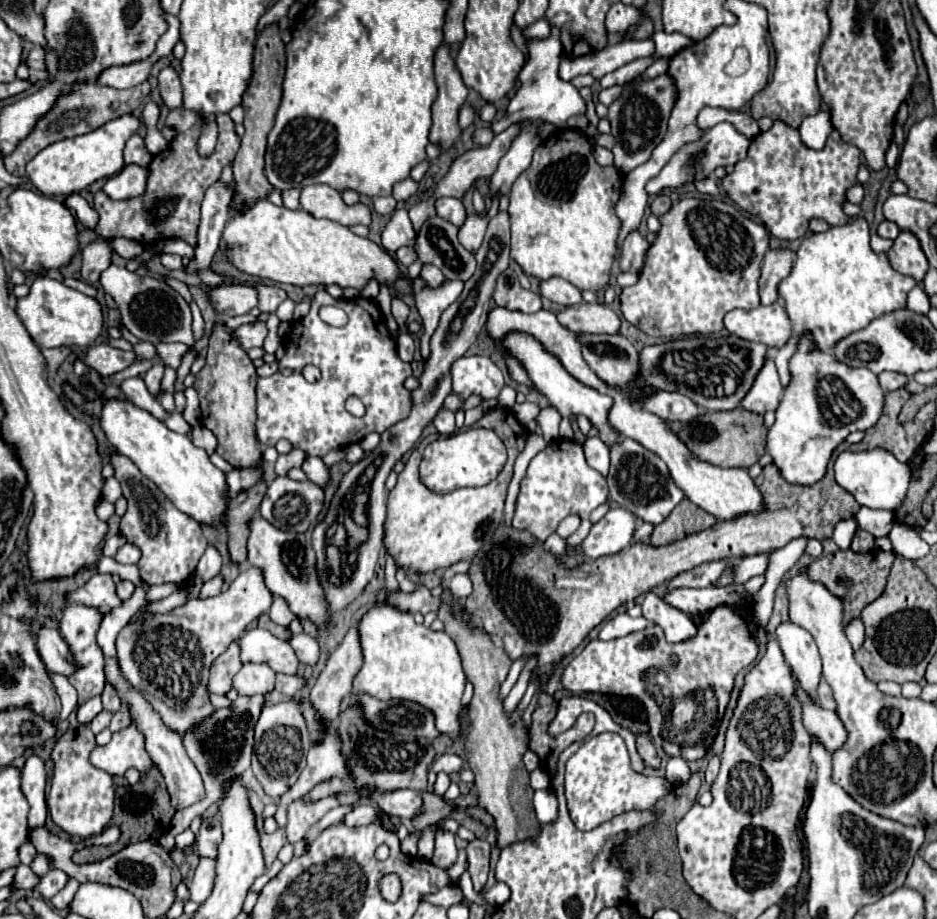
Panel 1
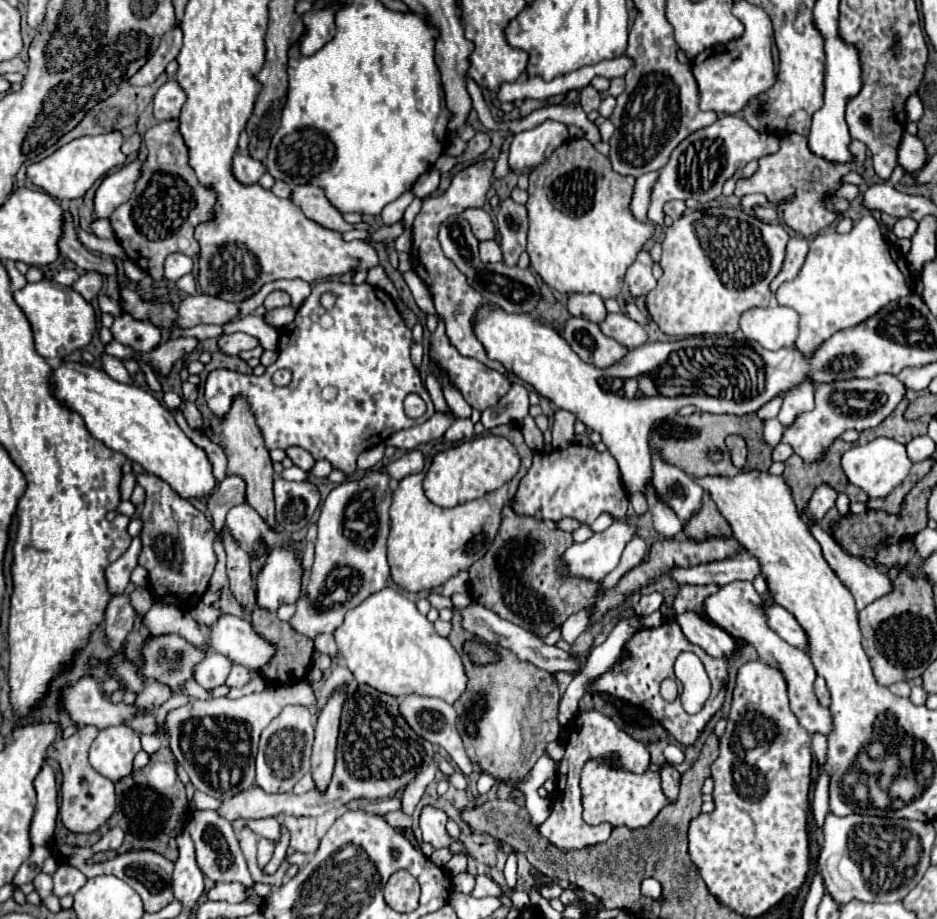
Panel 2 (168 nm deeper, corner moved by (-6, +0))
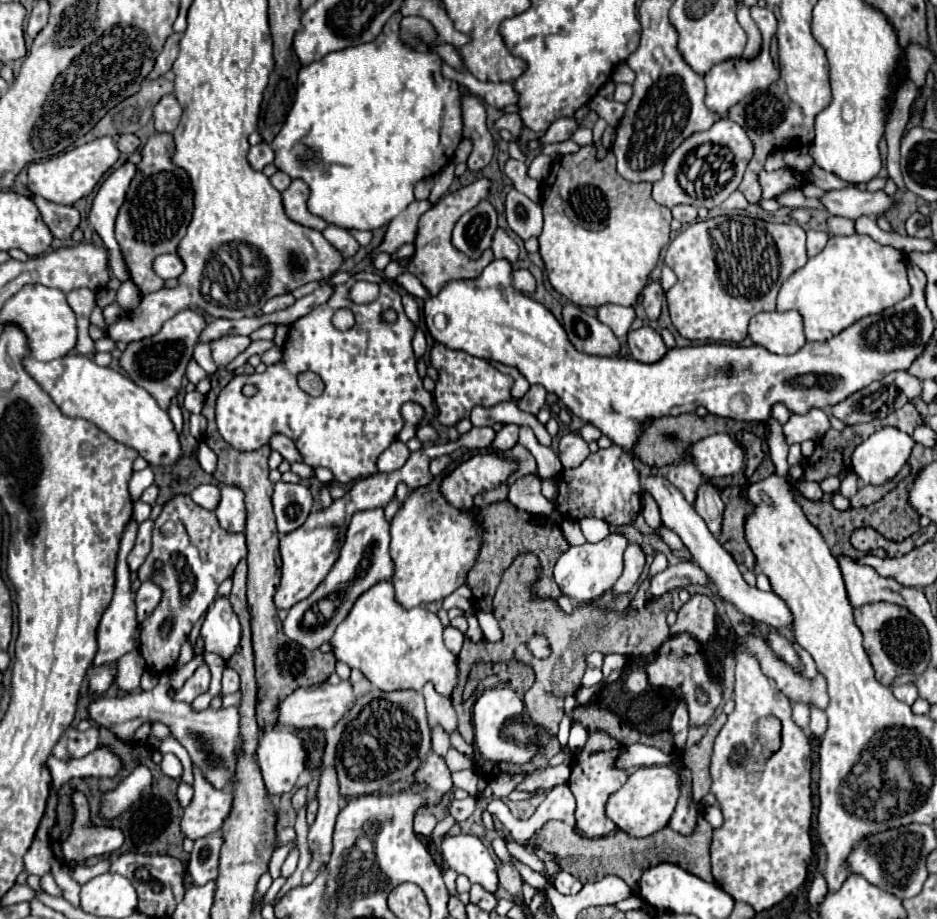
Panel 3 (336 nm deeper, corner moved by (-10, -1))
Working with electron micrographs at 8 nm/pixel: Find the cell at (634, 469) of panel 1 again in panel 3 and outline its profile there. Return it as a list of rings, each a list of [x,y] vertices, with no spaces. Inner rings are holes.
[[[702,483],[696,491],[696,501],[694,501],[694,509],[696,513],[706,521],[708,529],[716,535],[720,531],[720,523],[722,523],[722,511],[724,511],[724,503],[720,499],[718,489],[714,489],[710,483]]]

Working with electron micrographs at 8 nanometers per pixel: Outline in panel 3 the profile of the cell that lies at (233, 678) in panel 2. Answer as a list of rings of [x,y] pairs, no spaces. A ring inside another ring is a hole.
[[[226,667],[224,677],[222,677],[222,693],[224,695],[234,693],[234,691],[238,691],[238,687],[240,687],[240,675],[232,667]]]

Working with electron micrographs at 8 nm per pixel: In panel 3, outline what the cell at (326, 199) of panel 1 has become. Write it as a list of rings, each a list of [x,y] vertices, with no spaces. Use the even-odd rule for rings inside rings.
[[[294,179],[292,185],[282,193],[282,199],[284,199],[284,209],[286,209],[286,215],[300,223],[300,225],[306,225],[306,227],[312,227],[312,229],[318,229],[318,231],[324,231],[328,227],[328,223],[322,219],[322,217],[316,217],[308,211],[308,201],[310,197],[310,189],[308,185],[302,181],[302,179]]]

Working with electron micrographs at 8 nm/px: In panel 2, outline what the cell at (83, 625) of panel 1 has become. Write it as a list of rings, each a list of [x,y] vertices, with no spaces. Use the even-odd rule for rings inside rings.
[[[120,594],[112,596],[108,608],[106,608],[106,620],[104,620],[104,634],[108,644],[114,650],[120,650],[126,636],[132,632],[132,624],[136,618],[136,610],[130,602],[130,596]]]

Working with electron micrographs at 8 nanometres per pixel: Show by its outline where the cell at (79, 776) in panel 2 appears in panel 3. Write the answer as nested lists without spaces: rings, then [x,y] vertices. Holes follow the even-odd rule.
[[[68,727],[62,739],[52,749],[52,755],[58,759],[78,759],[86,757],[98,747],[98,727],[90,727],[88,731],[78,731]]]

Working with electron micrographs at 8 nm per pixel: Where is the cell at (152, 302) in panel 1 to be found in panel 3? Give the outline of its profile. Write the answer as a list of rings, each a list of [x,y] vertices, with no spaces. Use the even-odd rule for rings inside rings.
[[[32,195],[32,201],[38,205],[42,219],[48,223],[52,235],[60,241],[66,241],[72,237],[72,231],[80,223],[80,213],[74,207],[68,205],[58,205],[48,199],[42,199],[38,195]]]

